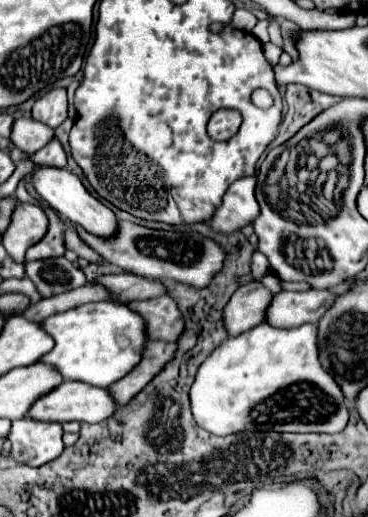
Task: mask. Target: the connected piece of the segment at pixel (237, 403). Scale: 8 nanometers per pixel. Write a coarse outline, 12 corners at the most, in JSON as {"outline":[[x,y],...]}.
{"outline":[[317,328],[221,342],[189,390],[215,436],[347,424]]}

